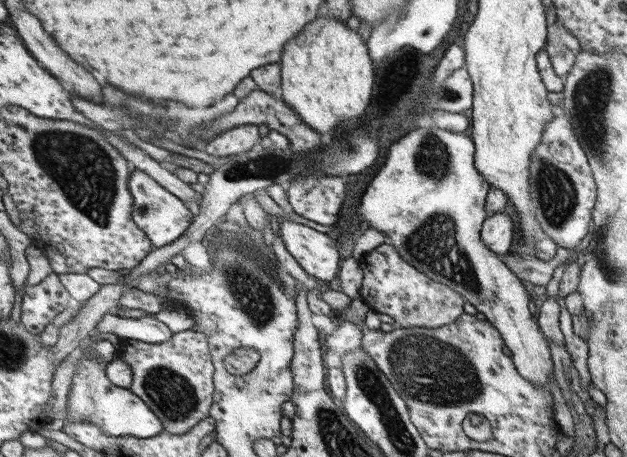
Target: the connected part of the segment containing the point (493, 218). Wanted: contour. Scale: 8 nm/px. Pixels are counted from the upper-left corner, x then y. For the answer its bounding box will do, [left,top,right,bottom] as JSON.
[483,210,515,259]

